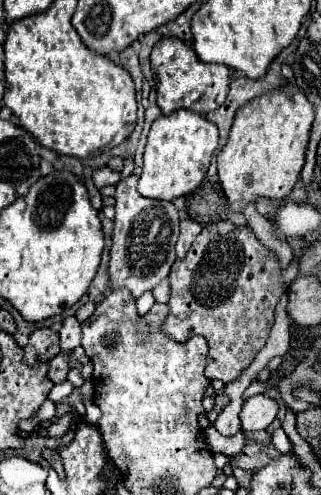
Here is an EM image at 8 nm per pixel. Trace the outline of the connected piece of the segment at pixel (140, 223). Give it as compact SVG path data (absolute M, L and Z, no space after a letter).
M130 174L116 184L116 218L110 250L110 284L124 286L134 298L152 290L162 278L170 274L176 260L174 244L178 240L178 210L166 200L148 200L136 190L138 176Z

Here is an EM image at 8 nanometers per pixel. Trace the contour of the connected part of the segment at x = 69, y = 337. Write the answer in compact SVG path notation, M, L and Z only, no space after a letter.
M68 316L60 328L60 348L62 352L74 350L80 344L82 332L80 332L80 322L76 320L76 316Z

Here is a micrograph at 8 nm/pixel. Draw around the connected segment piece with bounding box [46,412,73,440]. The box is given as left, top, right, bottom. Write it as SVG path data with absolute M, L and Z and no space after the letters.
M71 412L64 414L64 416L60 416L60 418L54 418L52 424L50 424L50 428L46 430L48 436L60 440L60 438L62 438L71 427L72 418L73 414Z

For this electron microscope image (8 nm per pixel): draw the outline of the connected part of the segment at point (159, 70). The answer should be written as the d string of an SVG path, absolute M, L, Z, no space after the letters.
M162 38L150 54L152 70L156 74L156 102L162 114L170 114L178 108L186 108L198 114L206 114L224 104L230 90L230 68L224 64L206 64L196 52L180 38Z

